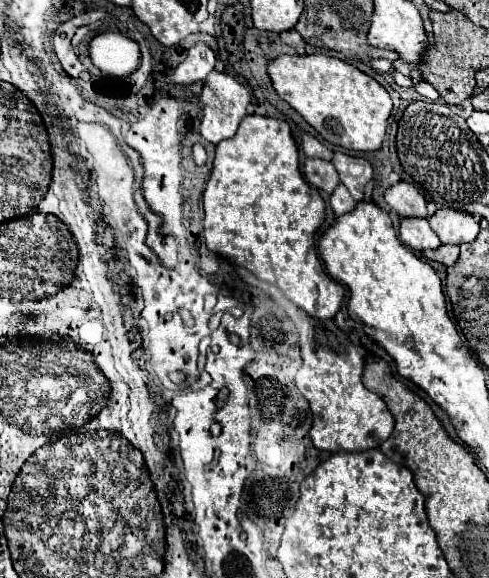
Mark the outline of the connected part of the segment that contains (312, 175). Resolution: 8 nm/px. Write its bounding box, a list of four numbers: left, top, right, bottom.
[304,157,340,193]

